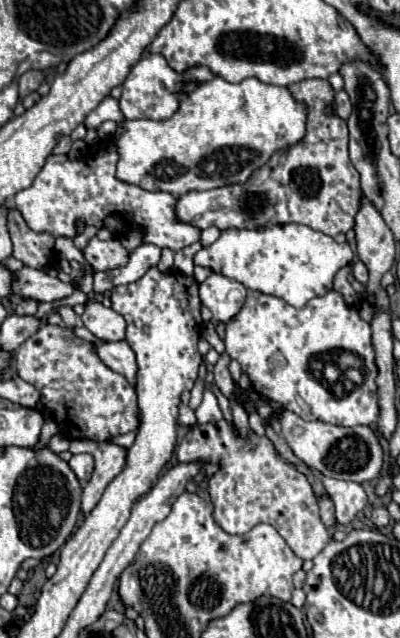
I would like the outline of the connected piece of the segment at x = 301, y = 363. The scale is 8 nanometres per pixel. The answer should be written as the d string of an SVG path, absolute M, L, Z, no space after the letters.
M248 290L242 310L226 324L224 344L226 354L232 360L238 360L242 372L250 378L254 392L280 402L300 418L338 426L376 426L380 416L380 396L376 386L376 352L372 348L372 328L360 318L354 306L346 304L340 292L330 290L324 296L312 298L304 308L292 308L278 296Z

